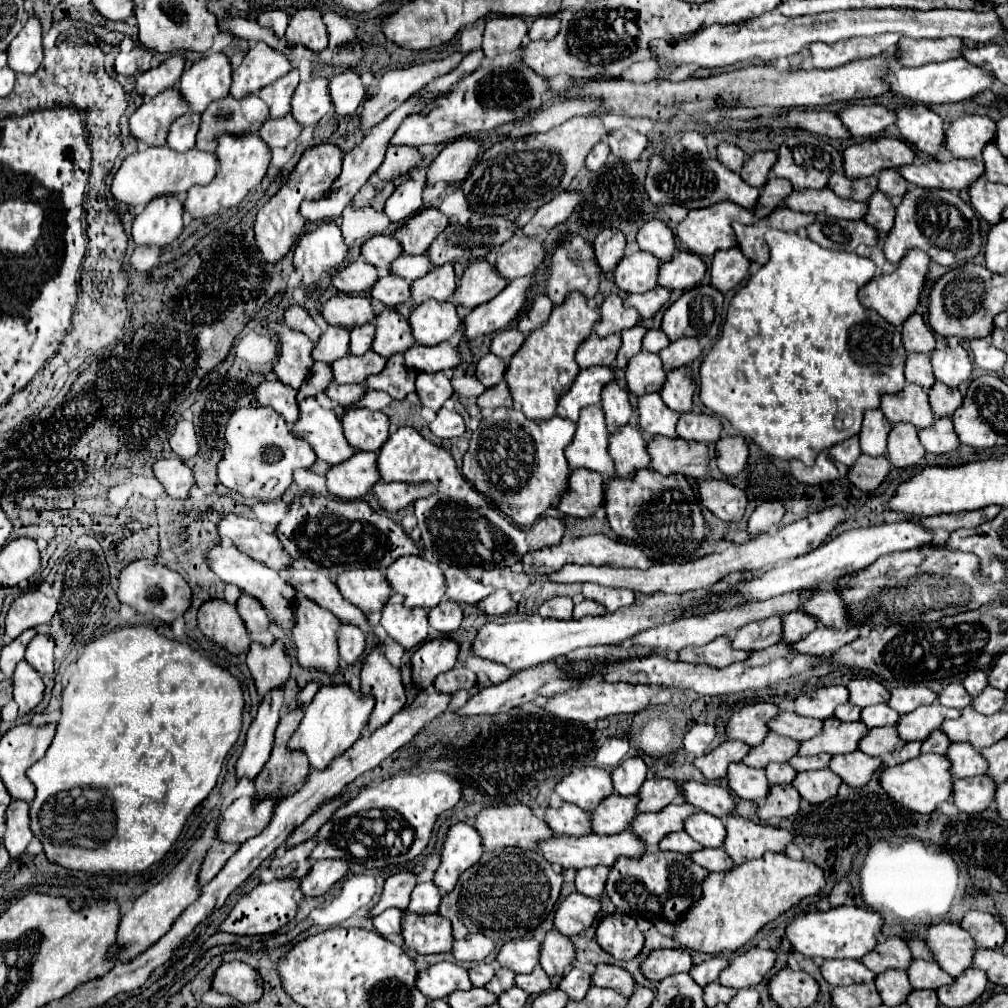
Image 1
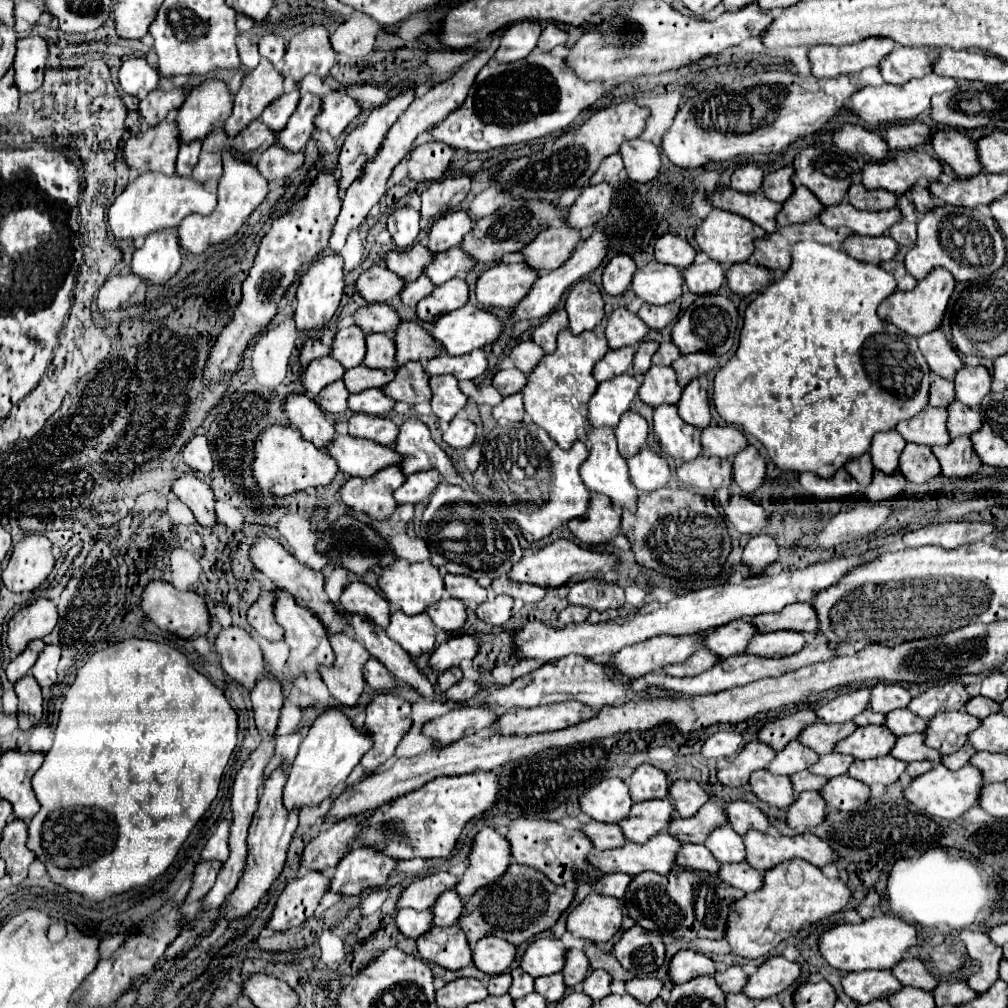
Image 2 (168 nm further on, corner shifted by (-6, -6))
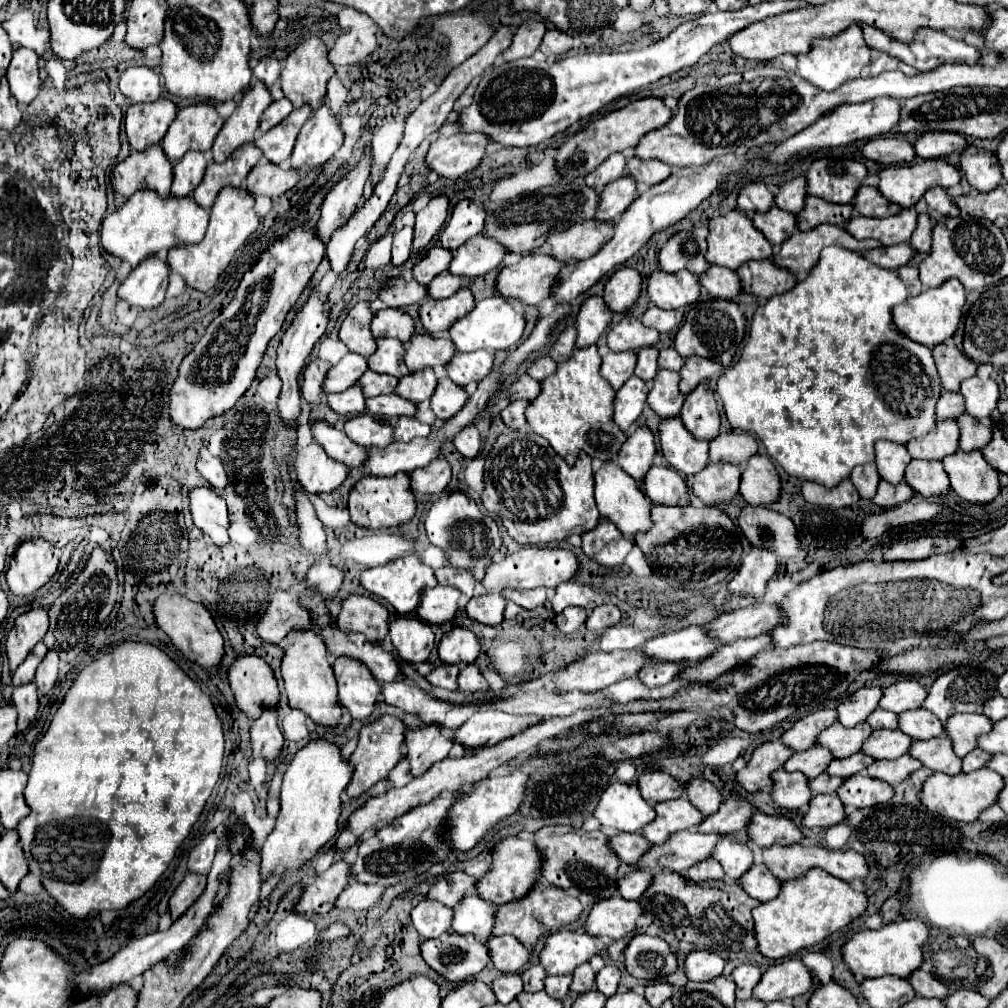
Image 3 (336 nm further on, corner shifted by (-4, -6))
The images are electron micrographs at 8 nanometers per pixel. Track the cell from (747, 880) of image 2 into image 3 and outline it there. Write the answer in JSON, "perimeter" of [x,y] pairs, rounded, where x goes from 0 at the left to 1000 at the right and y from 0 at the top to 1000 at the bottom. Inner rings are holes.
{"perimeter":[[[758,857],[744,861],[744,865],[740,865],[740,869],[736,869],[734,875],[736,881],[740,881],[740,885],[754,895],[762,895],[770,891],[776,879],[776,875]]]}

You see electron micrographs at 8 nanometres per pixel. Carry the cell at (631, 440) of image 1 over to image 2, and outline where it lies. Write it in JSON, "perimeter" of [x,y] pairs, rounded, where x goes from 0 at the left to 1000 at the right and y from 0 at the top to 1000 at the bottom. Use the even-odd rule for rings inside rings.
{"perimeter":[[[635,444],[633,450],[621,456],[625,466],[625,476],[635,488],[647,488],[661,480],[665,472],[665,464],[659,454],[655,454],[645,444]]]}

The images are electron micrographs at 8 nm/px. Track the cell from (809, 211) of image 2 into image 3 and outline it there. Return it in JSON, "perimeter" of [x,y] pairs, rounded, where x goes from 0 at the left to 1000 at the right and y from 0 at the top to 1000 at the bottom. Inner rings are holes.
{"perimeter":[[[810,194],[800,196],[800,206],[790,214],[794,228],[806,228],[813,222],[841,222],[845,216],[845,202],[823,202],[819,198],[812,198]]]}

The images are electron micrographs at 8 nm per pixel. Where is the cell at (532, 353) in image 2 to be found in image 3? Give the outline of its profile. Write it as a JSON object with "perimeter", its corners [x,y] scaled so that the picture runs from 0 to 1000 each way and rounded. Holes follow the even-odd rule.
{"perimeter":[[[536,353],[532,359],[526,361],[524,365],[524,371],[534,377],[534,379],[540,379],[544,373],[548,373],[552,369],[552,359],[546,355],[546,353]]]}

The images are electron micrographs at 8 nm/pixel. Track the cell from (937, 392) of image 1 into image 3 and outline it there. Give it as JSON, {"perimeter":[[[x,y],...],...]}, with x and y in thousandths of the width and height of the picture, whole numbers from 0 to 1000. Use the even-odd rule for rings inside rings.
{"perimeter":[[[962,411],[950,415],[952,423],[952,446],[974,446],[984,437],[984,425],[978,419],[966,417]]]}

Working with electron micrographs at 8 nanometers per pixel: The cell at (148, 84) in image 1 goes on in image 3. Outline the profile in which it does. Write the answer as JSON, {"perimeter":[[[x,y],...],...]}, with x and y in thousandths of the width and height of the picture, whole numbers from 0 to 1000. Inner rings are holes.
{"perimeter":[[[159,97],[153,103],[131,103],[123,117],[123,129],[131,151],[143,151],[159,143],[173,117],[175,105],[167,97]]]}

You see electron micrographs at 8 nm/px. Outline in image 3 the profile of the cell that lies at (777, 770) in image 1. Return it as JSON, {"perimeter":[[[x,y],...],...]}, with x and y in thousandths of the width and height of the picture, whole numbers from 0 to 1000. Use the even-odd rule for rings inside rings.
{"perimeter":[[[815,768],[808,774],[804,774],[804,782],[808,788],[827,788],[835,778],[837,778],[837,772],[823,770],[823,768]]]}

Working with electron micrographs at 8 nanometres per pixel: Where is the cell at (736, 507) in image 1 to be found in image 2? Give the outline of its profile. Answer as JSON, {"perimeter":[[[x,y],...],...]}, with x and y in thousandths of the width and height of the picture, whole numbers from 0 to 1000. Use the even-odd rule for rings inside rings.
{"perimeter":[[[724,492],[724,496],[716,502],[720,516],[734,530],[754,530],[762,524],[762,512],[756,502],[752,502],[744,492]]]}

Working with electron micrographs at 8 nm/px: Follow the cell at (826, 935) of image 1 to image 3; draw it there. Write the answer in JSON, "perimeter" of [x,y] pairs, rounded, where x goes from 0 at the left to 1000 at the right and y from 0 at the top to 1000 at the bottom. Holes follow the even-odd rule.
{"perimeter":[[[891,913],[879,917],[875,923],[857,923],[847,927],[835,940],[839,958],[857,970],[869,968],[893,968],[901,970],[915,956],[915,938],[921,933],[921,919],[915,913]]]}

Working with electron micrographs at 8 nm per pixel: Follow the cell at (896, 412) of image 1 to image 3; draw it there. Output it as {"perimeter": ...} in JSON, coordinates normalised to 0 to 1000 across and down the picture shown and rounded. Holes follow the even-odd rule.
{"perimeter":[[[937,417],[931,419],[931,425],[923,433],[917,433],[917,437],[903,437],[899,444],[905,454],[935,456],[950,446],[950,435],[952,435],[950,421],[944,417]]]}

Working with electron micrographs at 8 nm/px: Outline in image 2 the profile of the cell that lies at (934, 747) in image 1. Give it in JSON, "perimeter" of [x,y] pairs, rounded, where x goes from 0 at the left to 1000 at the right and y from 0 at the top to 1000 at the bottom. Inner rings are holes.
{"perimeter":[[[956,738],[954,742],[950,742],[948,746],[944,746],[944,748],[935,748],[933,750],[933,756],[938,760],[938,762],[942,762],[942,764],[950,764],[950,762],[954,762],[956,758],[960,758],[960,752],[966,748],[966,744],[964,744],[964,740],[962,738]]]}

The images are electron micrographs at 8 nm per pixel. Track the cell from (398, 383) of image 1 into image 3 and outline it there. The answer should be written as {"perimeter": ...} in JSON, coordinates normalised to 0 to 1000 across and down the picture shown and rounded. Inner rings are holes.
{"perimeter":[[[423,365],[423,369],[411,369],[409,373],[401,373],[395,379],[393,391],[415,401],[415,399],[425,397],[431,391],[431,385],[433,385],[431,367]]]}

